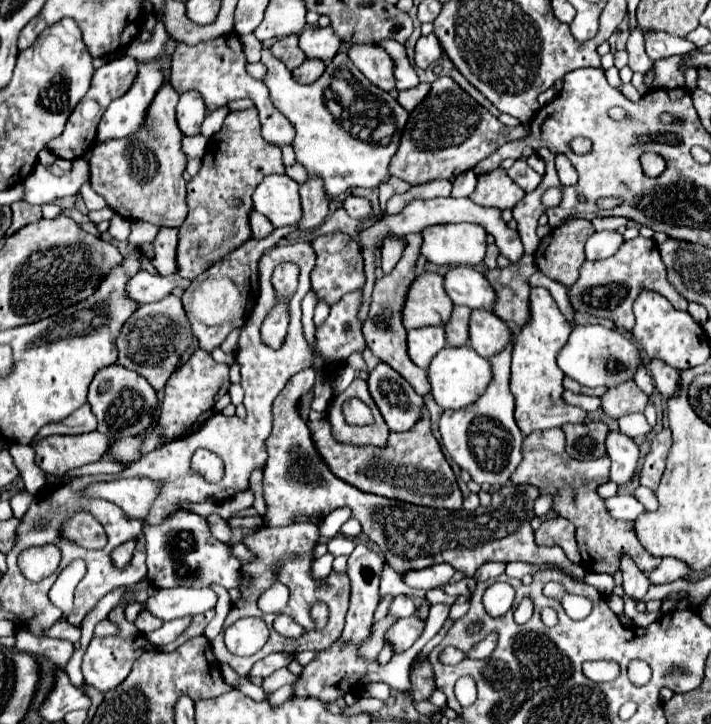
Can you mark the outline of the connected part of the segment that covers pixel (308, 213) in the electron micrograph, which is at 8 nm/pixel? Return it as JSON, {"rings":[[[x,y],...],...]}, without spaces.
{"rings":[[[318,175],[308,177],[302,185],[300,185],[300,199],[302,199],[302,221],[298,225],[298,229],[312,229],[312,227],[320,227],[328,215],[328,195],[322,187],[322,179],[318,179]]]}

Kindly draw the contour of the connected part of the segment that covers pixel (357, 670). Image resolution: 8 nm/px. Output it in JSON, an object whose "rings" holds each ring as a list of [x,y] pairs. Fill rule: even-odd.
{"rings":[[[358,543],[356,549],[348,557],[348,577],[350,577],[350,583],[352,583],[352,593],[350,593],[350,609],[348,609],[348,615],[346,615],[344,633],[340,635],[340,639],[334,645],[330,645],[326,651],[318,653],[318,657],[314,657],[302,669],[302,673],[298,675],[298,679],[292,685],[292,697],[314,697],[314,699],[320,699],[322,703],[330,703],[330,701],[336,701],[336,699],[344,697],[346,693],[358,691],[364,685],[374,683],[374,681],[388,683],[392,689],[398,689],[398,691],[406,691],[410,687],[410,679],[408,679],[410,663],[421,651],[421,648],[441,629],[449,616],[450,606],[446,604],[431,605],[426,627],[420,638],[408,651],[392,655],[392,659],[386,665],[380,665],[378,661],[366,661],[364,657],[358,655],[358,649],[372,635],[374,611],[378,607],[378,601],[380,601],[380,593],[378,593],[380,569],[382,569],[380,555],[374,553],[370,547],[366,547],[364,543]]]}

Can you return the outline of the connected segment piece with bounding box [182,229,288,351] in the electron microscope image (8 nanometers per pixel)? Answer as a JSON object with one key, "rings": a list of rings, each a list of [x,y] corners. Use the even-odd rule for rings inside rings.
{"rings":[[[276,229],[264,237],[264,239],[250,239],[244,245],[240,245],[238,249],[234,249],[226,259],[214,263],[208,271],[204,271],[198,279],[194,279],[190,283],[190,287],[184,291],[182,295],[182,303],[186,309],[186,315],[192,323],[192,331],[198,339],[200,349],[204,351],[212,351],[214,347],[220,347],[220,343],[228,337],[228,333],[236,327],[244,325],[246,313],[252,305],[252,275],[254,275],[254,303],[258,299],[258,261],[260,257],[276,247],[276,243],[286,237],[288,233],[284,233],[286,229]],[[262,247],[262,249],[260,249]]]}

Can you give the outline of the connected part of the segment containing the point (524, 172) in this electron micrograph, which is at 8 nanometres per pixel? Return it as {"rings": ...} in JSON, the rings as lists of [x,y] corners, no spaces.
{"rings":[[[518,159],[518,161],[508,169],[508,175],[510,175],[526,193],[534,191],[534,189],[540,185],[540,181],[542,181],[542,177],[540,177],[526,161],[522,161],[522,159]]]}

